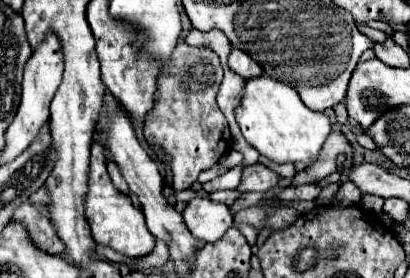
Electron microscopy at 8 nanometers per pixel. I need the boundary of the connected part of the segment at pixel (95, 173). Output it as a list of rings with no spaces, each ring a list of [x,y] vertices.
[[[100,137],[92,141],[92,165],[90,165],[90,191],[84,203],[86,209],[86,219],[92,229],[92,237],[100,245],[108,245],[120,253],[126,253],[130,257],[142,257],[154,251],[156,239],[152,233],[148,233],[148,227],[144,225],[144,213],[140,207],[136,207],[130,197],[120,193],[114,185],[112,179],[106,171],[106,149],[100,143]]]

